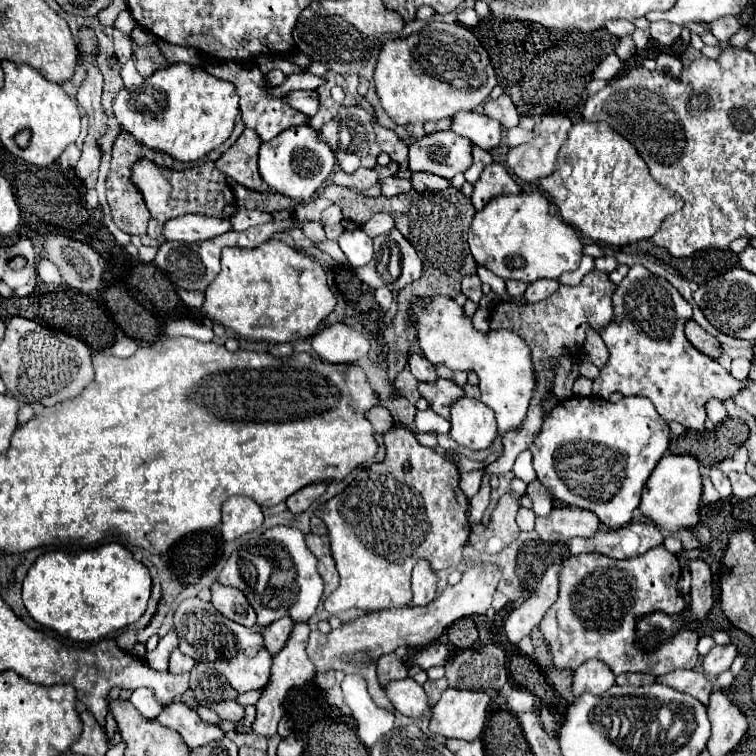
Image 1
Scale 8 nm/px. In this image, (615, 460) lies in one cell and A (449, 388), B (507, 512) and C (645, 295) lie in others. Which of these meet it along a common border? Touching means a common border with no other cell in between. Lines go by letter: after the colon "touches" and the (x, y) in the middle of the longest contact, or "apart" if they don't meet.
A: apart
B: apart
C: touches (652, 405)

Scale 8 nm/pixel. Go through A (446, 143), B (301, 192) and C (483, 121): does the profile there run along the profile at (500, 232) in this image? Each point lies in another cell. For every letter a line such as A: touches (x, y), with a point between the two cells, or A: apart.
A: apart
B: apart
C: apart

